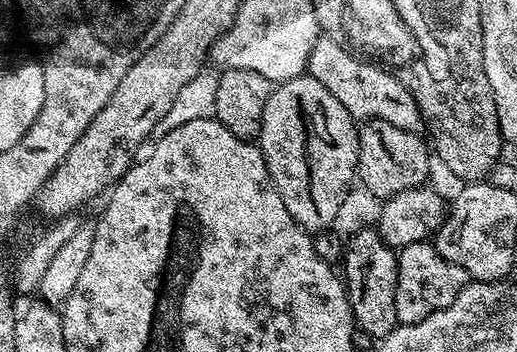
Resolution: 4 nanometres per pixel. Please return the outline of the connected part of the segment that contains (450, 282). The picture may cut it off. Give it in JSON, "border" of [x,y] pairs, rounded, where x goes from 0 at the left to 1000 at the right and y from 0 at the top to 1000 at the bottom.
{"border":[[[816,685],[774,705],[768,730],[768,815],[762,821],[764,889],[770,920],[809,918],[834,889],[872,866],[880,844],[903,813],[911,784],[894,764],[890,747],[859,736],[843,699]]]}

